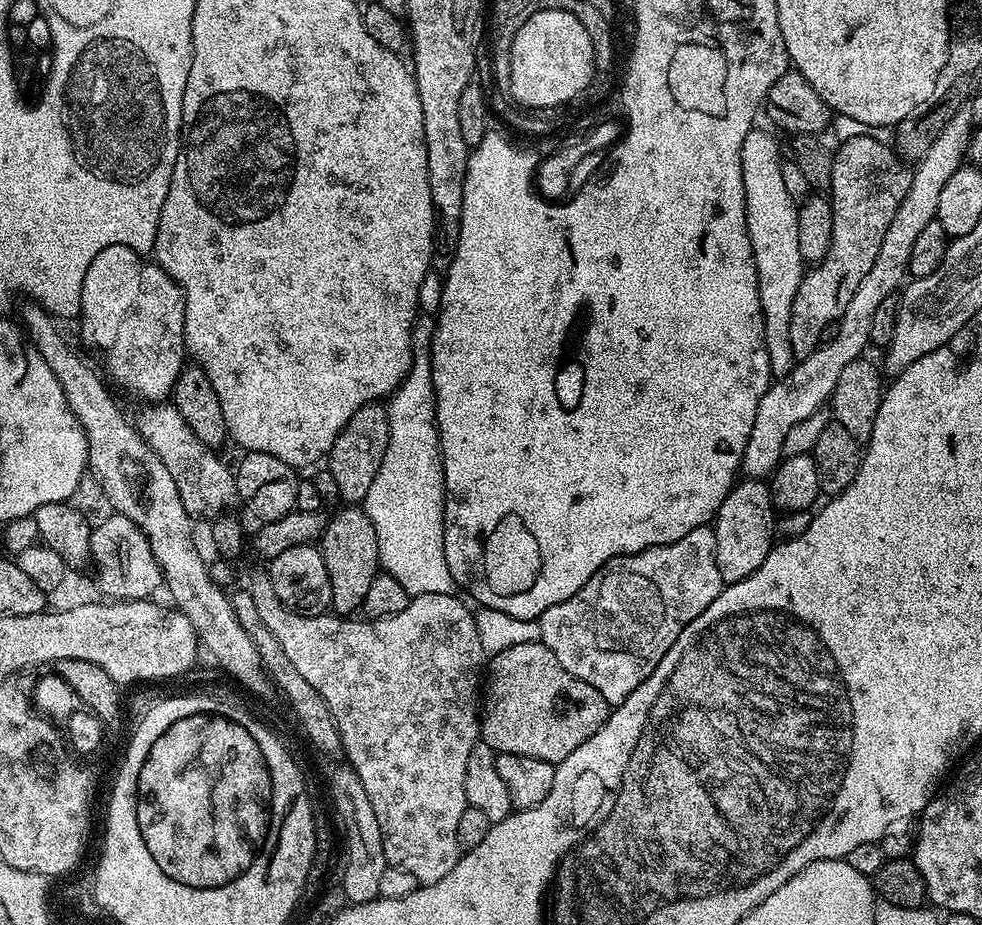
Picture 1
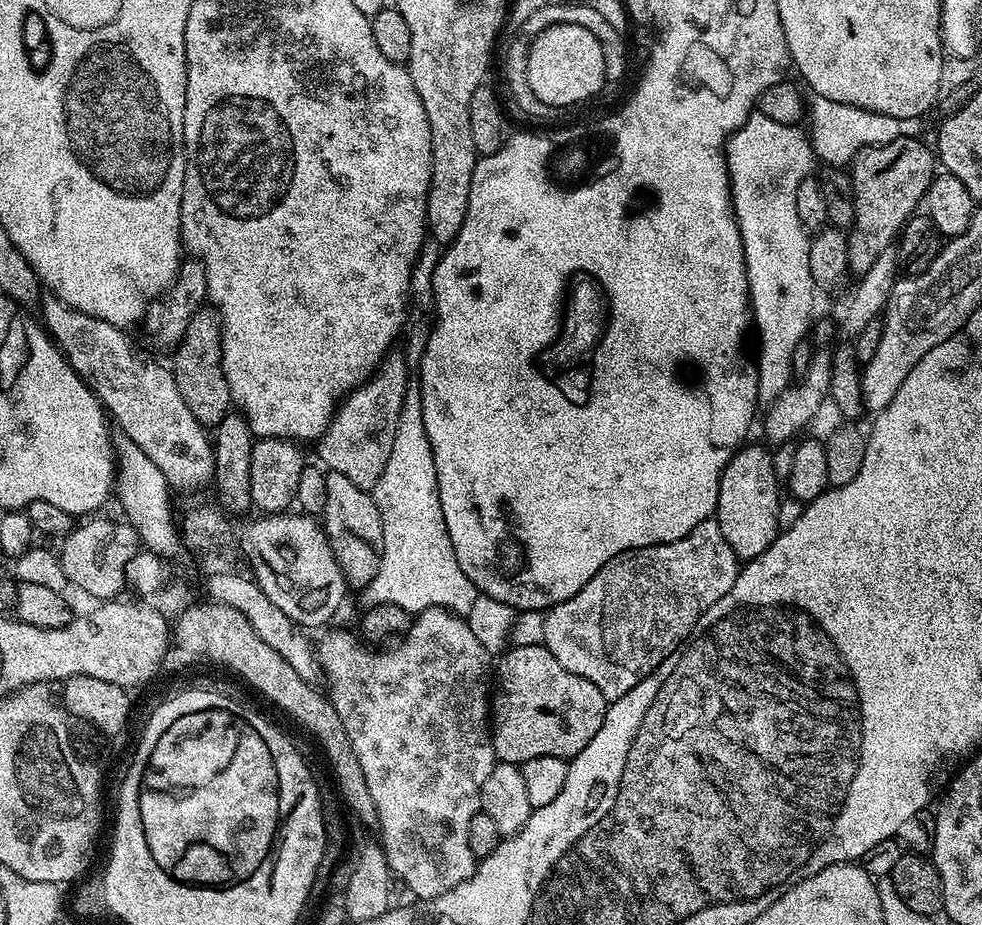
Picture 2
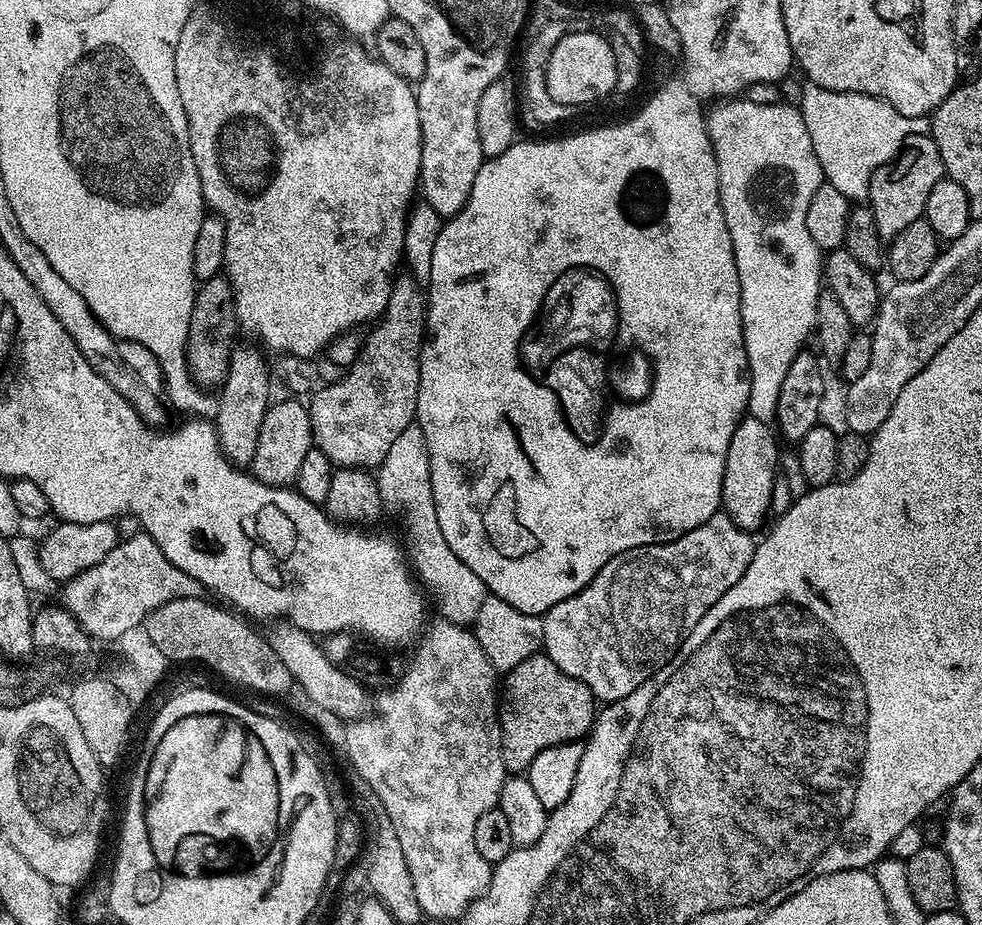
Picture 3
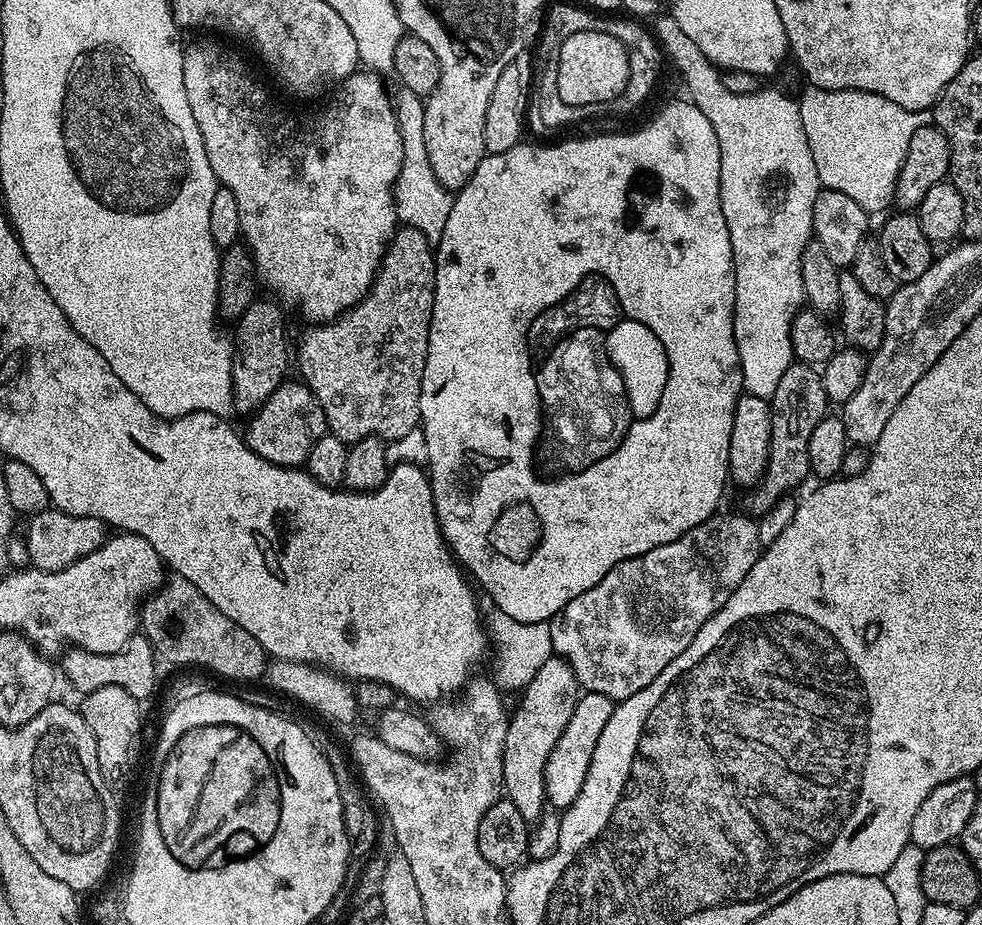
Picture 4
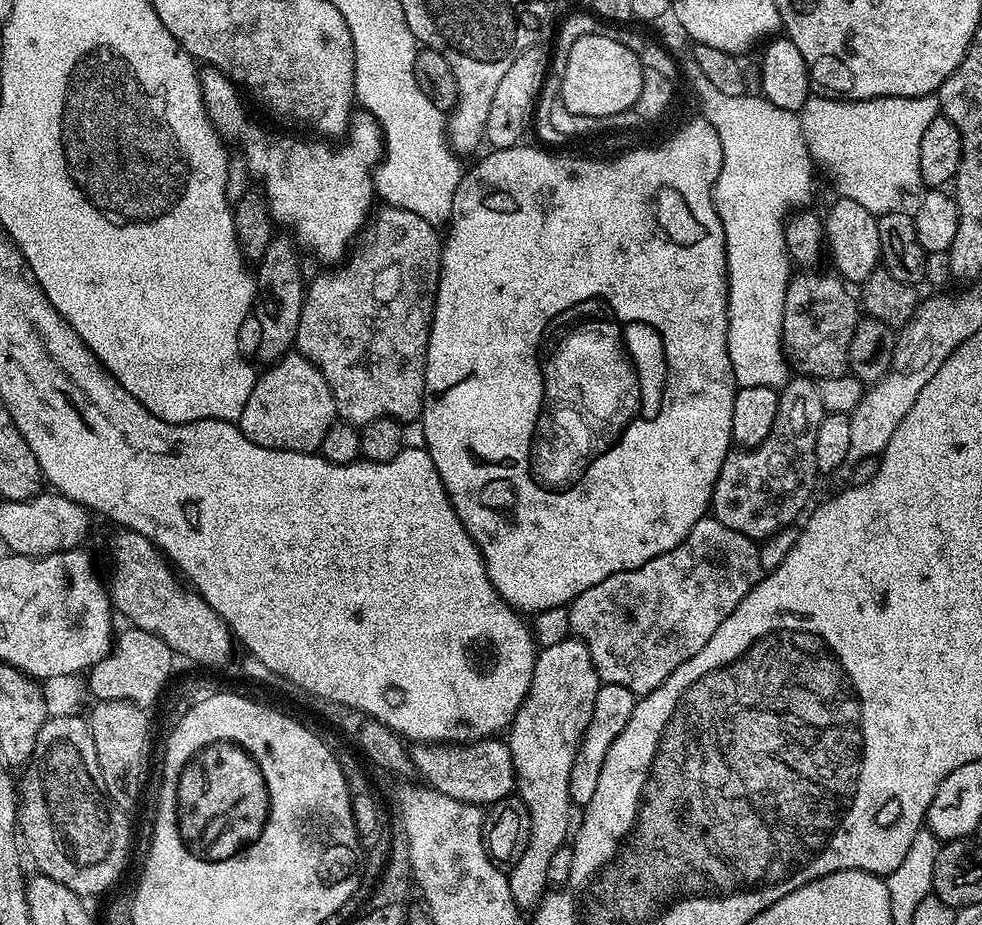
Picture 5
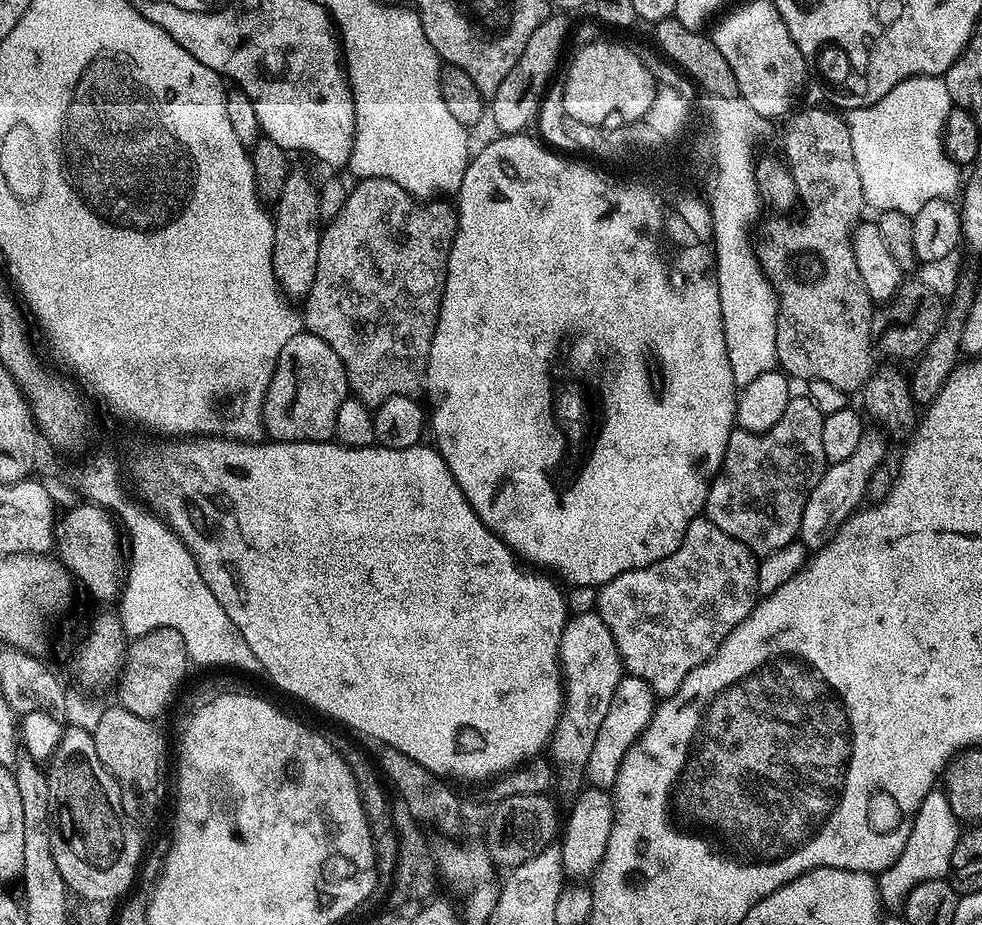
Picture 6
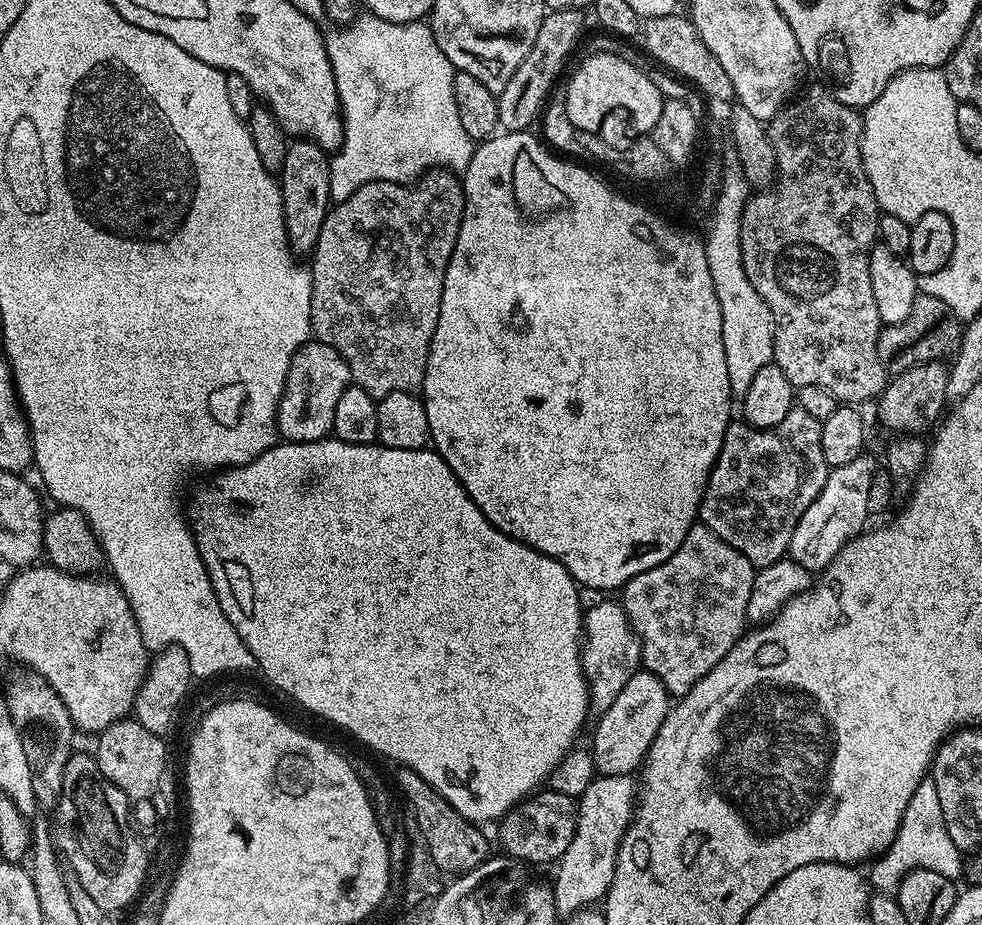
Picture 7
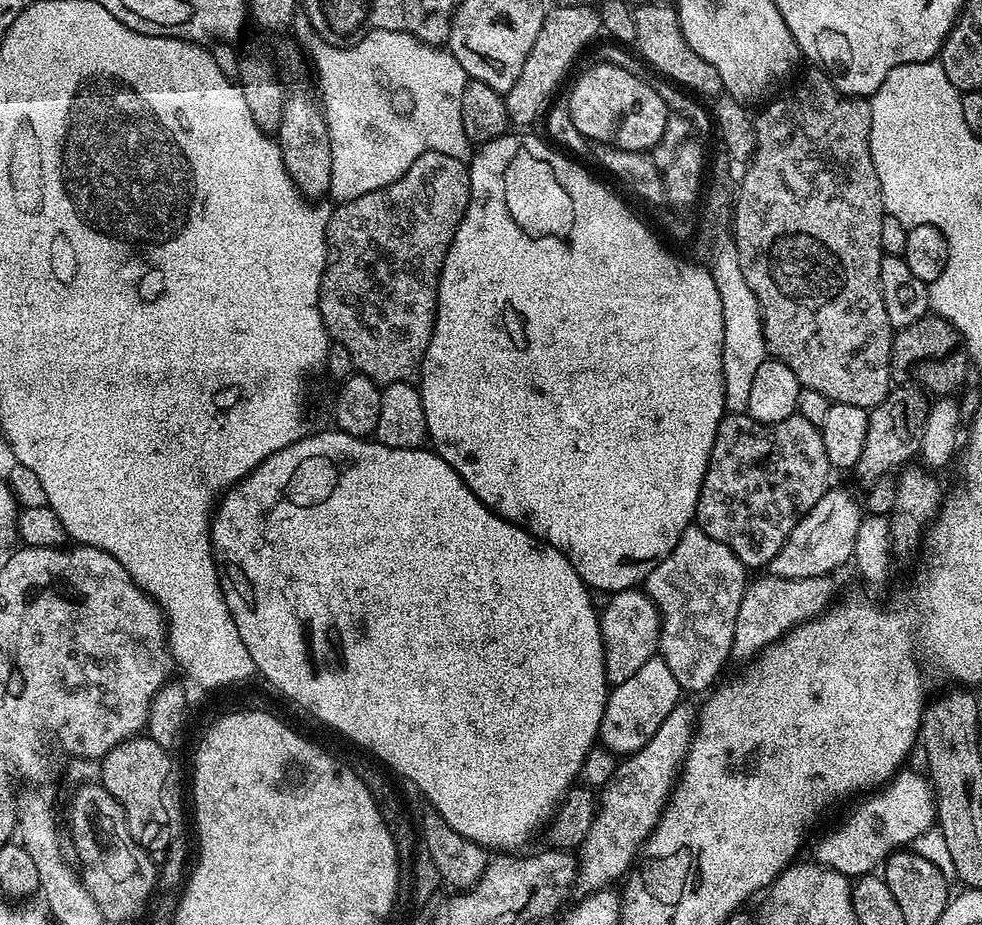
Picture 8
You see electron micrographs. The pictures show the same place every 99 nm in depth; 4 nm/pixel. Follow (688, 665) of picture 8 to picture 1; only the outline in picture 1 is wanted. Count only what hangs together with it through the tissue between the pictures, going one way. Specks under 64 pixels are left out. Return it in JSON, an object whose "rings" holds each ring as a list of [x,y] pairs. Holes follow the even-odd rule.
{"rings":[[[708,526],[695,528],[690,530],[690,534],[686,534],[686,538],[678,538],[678,542],[670,542],[657,548],[648,548],[645,552],[635,552],[633,556],[616,556],[613,560],[607,560],[590,578],[590,582],[586,582],[586,586],[582,586],[582,590],[578,590],[578,594],[566,598],[566,602],[558,602],[558,606],[550,606],[550,610],[546,610],[539,616],[540,640],[554,652],[555,657],[570,674],[588,682],[590,686],[594,686],[594,689],[602,694],[608,705],[615,706],[621,704],[630,694],[634,694],[634,690],[638,690],[638,686],[642,686],[642,682],[646,682],[646,678],[650,678],[650,674],[654,674],[658,662],[662,662],[666,650],[670,650],[670,646],[674,646],[678,634],[682,634],[684,627],[690,622],[694,622],[694,618],[698,618],[698,614],[702,614],[702,610],[706,610],[706,606],[710,606],[710,602],[714,602],[714,598],[720,596],[724,585],[724,579],[716,561],[715,531]]]}

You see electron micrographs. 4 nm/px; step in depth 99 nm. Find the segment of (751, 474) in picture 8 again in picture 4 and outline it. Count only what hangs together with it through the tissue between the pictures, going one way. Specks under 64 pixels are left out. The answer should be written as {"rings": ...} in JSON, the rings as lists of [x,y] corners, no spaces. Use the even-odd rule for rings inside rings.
{"rings":[[[790,370],[782,374],[782,382],[778,382],[778,390],[774,390],[770,401],[772,405],[770,454],[764,475],[753,491],[756,493],[752,496],[751,511],[756,514],[771,512],[779,500],[785,499],[791,493],[788,492],[791,488],[796,488],[804,479],[809,479],[810,434],[814,434],[814,426],[822,422],[822,418],[830,408],[823,375],[816,370],[796,371]]]}

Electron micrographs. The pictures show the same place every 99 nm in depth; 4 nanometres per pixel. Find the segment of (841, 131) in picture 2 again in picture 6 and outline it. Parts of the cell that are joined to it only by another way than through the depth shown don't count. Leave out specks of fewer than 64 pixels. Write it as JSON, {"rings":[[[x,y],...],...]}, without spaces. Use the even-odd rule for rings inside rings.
{"rings":[[[915,76],[898,82],[898,86],[894,86],[886,98],[878,98],[878,102],[870,106],[847,109],[850,146],[858,166],[864,202],[869,209],[876,208],[877,213],[898,210],[912,217],[918,210],[922,210],[922,206],[926,206],[926,202],[951,197],[951,192],[961,187],[961,169],[949,160],[944,150],[944,123],[953,107],[950,90],[946,90],[943,76]]]}

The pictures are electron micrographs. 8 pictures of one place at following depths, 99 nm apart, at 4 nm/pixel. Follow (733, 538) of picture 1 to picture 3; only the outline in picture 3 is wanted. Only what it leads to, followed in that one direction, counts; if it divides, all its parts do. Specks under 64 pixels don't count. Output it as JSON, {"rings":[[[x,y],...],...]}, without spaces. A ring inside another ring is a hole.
{"rings":[[[749,414],[745,415],[734,430],[734,438],[730,438],[722,482],[722,508],[739,528],[763,529],[764,519],[770,516],[771,491],[774,490],[782,457],[782,449],[776,445],[776,440],[778,441],[777,433],[769,421]]]}

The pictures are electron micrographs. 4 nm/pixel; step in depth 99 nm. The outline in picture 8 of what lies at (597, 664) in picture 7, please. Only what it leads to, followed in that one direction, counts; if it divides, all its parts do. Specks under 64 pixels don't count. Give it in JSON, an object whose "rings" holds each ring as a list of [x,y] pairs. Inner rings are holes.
{"rings":[[[643,590],[611,593],[609,605],[599,613],[600,637],[604,643],[604,672],[609,685],[626,682],[646,661],[657,655],[660,642],[660,614]]]}

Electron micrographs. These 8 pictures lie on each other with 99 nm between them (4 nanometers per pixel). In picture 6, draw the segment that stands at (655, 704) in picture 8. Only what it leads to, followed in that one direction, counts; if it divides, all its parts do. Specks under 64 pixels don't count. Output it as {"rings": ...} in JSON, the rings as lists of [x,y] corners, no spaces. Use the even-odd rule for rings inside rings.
{"rings":[[[627,674],[621,676],[620,685],[610,702],[610,710],[602,721],[602,730],[598,730],[598,739],[590,758],[586,762],[583,775],[588,776],[587,783],[593,788],[611,789],[616,782],[616,774],[622,764],[622,758],[644,735],[654,711],[654,693],[645,680]]]}

